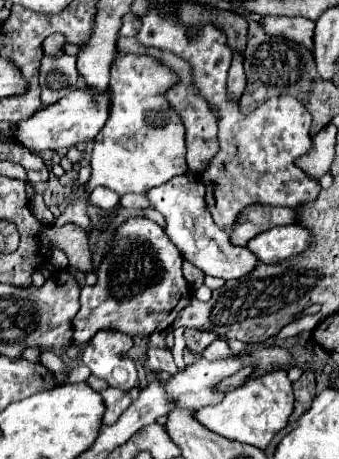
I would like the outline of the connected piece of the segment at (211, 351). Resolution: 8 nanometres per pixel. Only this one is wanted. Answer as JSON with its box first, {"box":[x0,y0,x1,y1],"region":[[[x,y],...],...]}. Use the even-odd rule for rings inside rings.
{"box":[202,339,236,361],"region":[[[216,339],[212,345],[208,345],[204,351],[202,351],[202,357],[208,359],[208,361],[214,361],[214,359],[226,359],[226,357],[236,357],[236,353],[230,351],[228,343],[224,339]]]}

